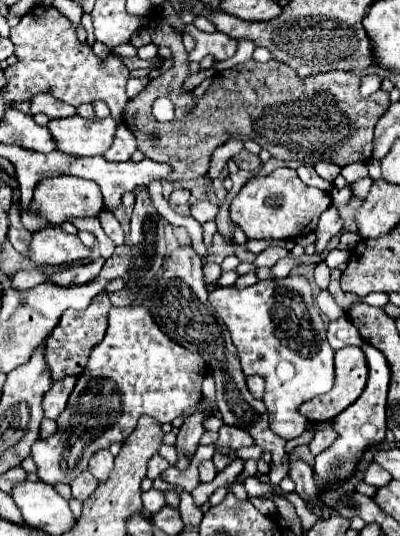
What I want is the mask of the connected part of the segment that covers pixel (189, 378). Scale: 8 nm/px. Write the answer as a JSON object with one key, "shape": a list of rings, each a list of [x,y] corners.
{"shape":[[[113,306],[109,310],[109,328],[101,344],[93,348],[89,356],[89,364],[85,372],[77,378],[75,390],[69,396],[69,404],[65,412],[57,420],[57,434],[47,440],[37,440],[33,444],[31,456],[37,464],[37,476],[39,480],[47,484],[57,482],[71,482],[75,480],[83,470],[87,470],[87,462],[93,456],[93,452],[101,448],[109,448],[113,442],[123,442],[137,426],[137,420],[141,416],[153,416],[159,424],[173,422],[177,416],[183,414],[183,410],[193,408],[197,400],[201,400],[201,382],[207,376],[207,364],[201,354],[189,352],[187,348],[175,344],[167,334],[159,330],[159,326],[153,322],[147,308],[117,308]]]}

